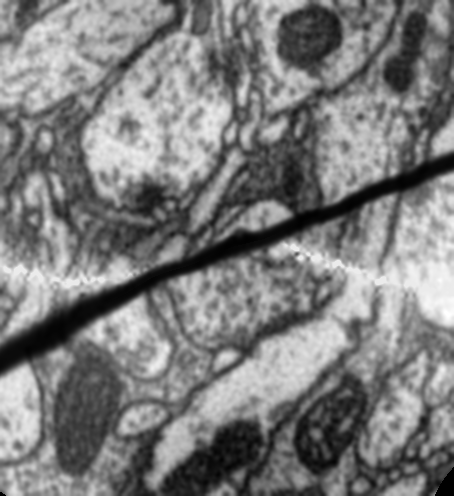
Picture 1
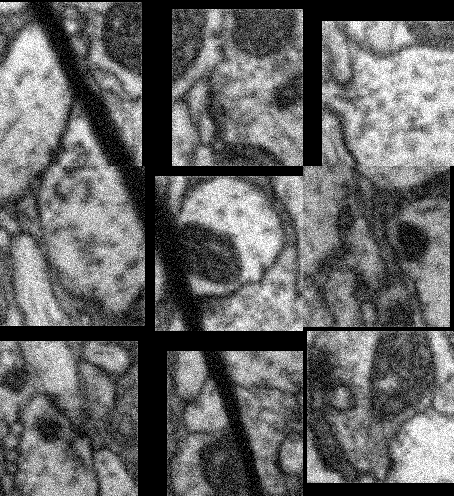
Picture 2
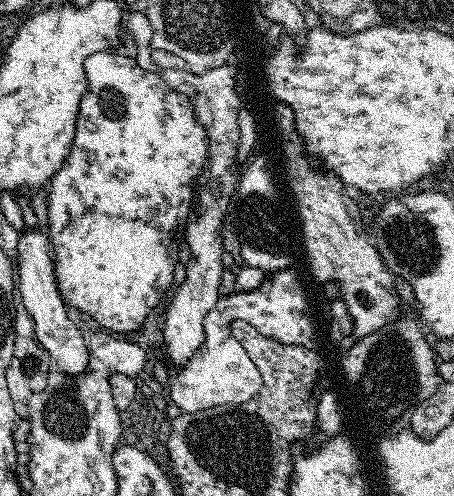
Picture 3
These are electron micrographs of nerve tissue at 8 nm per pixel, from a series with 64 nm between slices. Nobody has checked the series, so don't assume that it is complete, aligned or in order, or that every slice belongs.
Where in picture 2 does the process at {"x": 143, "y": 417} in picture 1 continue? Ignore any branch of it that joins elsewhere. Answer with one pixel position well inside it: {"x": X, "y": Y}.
{"x": 296, "y": 453}

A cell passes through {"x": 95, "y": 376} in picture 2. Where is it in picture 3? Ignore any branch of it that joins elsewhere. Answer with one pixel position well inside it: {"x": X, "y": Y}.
{"x": 124, "y": 388}

